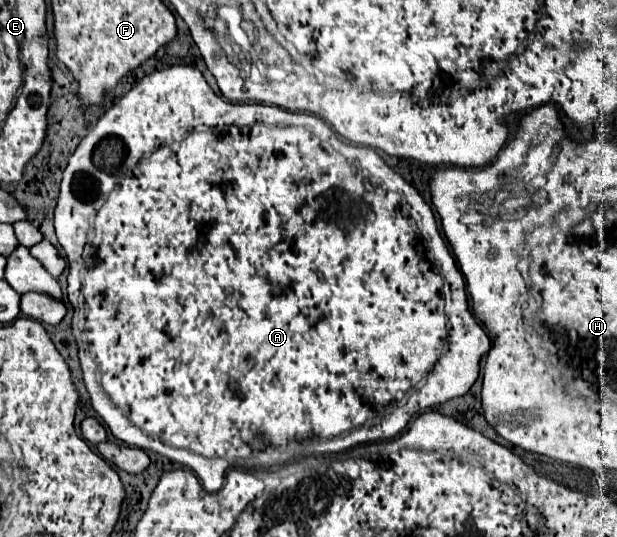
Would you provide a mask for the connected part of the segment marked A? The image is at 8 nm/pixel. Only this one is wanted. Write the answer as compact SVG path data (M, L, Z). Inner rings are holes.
M170 66L144 76L98 120L98 124L86 134L86 138L78 144L76 152L68 160L64 178L60 182L58 204L54 210L54 226L58 242L64 248L68 260L68 300L74 308L72 334L78 342L84 384L90 394L92 408L98 412L104 424L108 424L110 432L118 440L142 450L152 450L170 458L172 462L180 462L192 468L208 492L220 490L224 472L230 466L272 468L290 460L298 460L298 456L340 452L350 446L376 440L384 440L380 442L380 450L384 450L384 454L396 454L396 450L436 450L438 438L440 434L444 434L444 422L446 428L450 428L450 422L454 420L450 416L442 416L440 412L420 414L400 438L394 436L398 436L406 428L416 412L468 394L478 378L480 358L490 350L492 340L470 312L462 274L450 248L436 228L430 206L422 200L412 184L406 182L382 160L375 149L346 140L330 124L310 112L288 112L284 108L274 108L268 104L234 104L222 100L212 92L202 72L192 66ZM196 122L204 122L204 128L196 130ZM90 228L92 246L96 247L93 255L88 238ZM446 314L450 322L450 336L446 328ZM446 342L450 342L450 348L444 356L440 356ZM304 434L312 434L312 438L320 438L320 442L300 444L296 450L296 458L292 458L294 454L284 456L280 448L274 448L288 446L288 442L296 442L296 438L304 438Z

